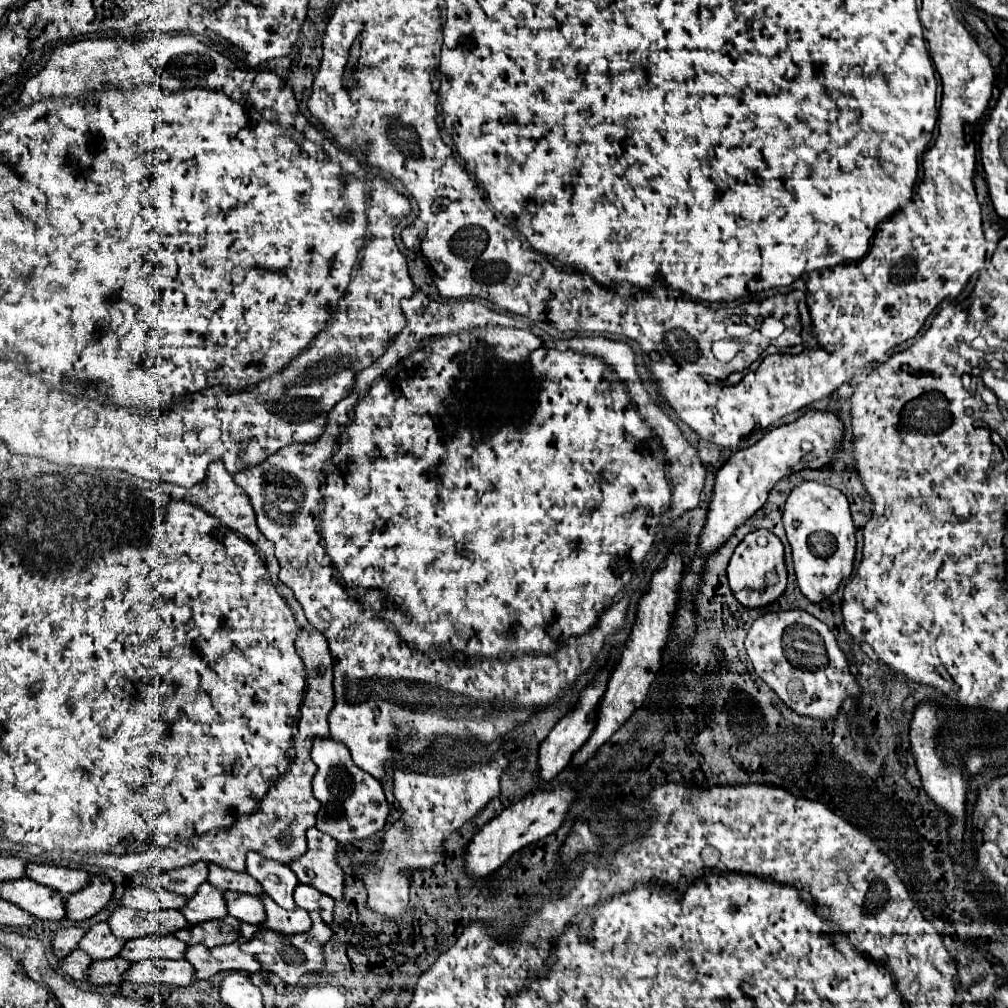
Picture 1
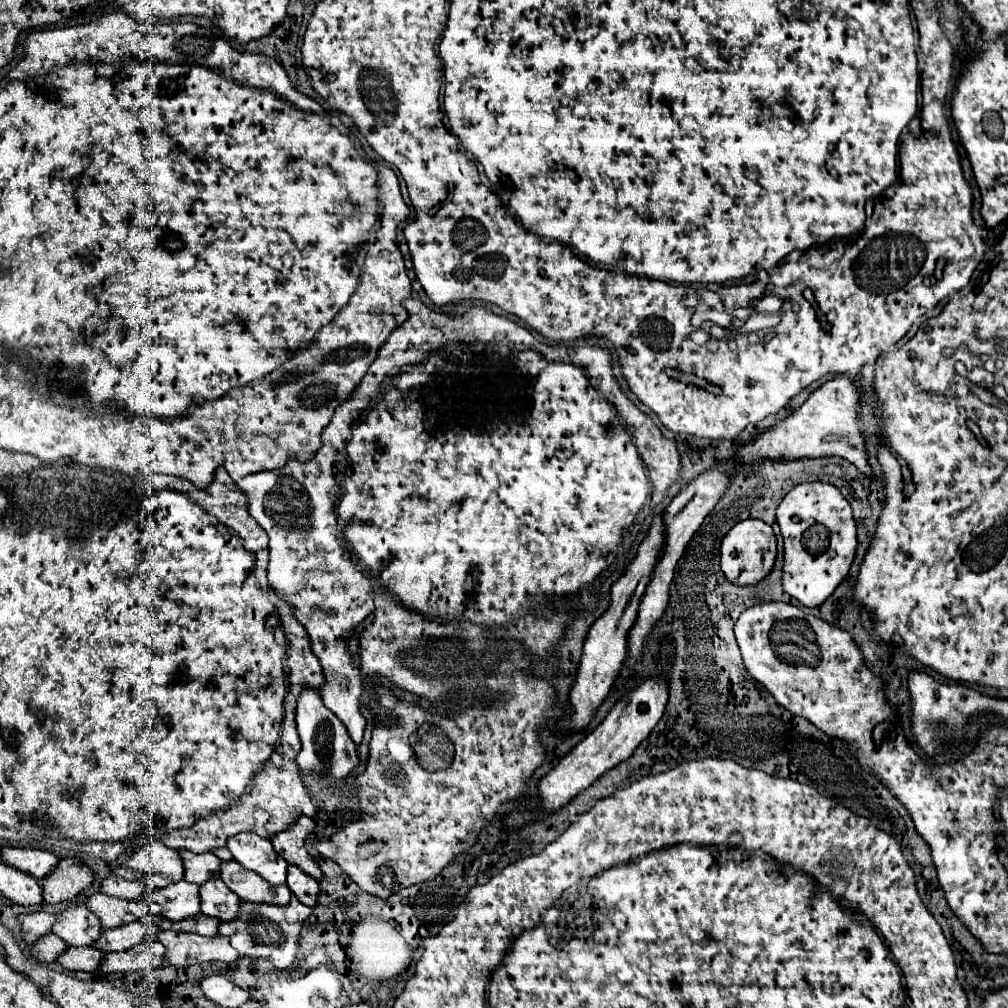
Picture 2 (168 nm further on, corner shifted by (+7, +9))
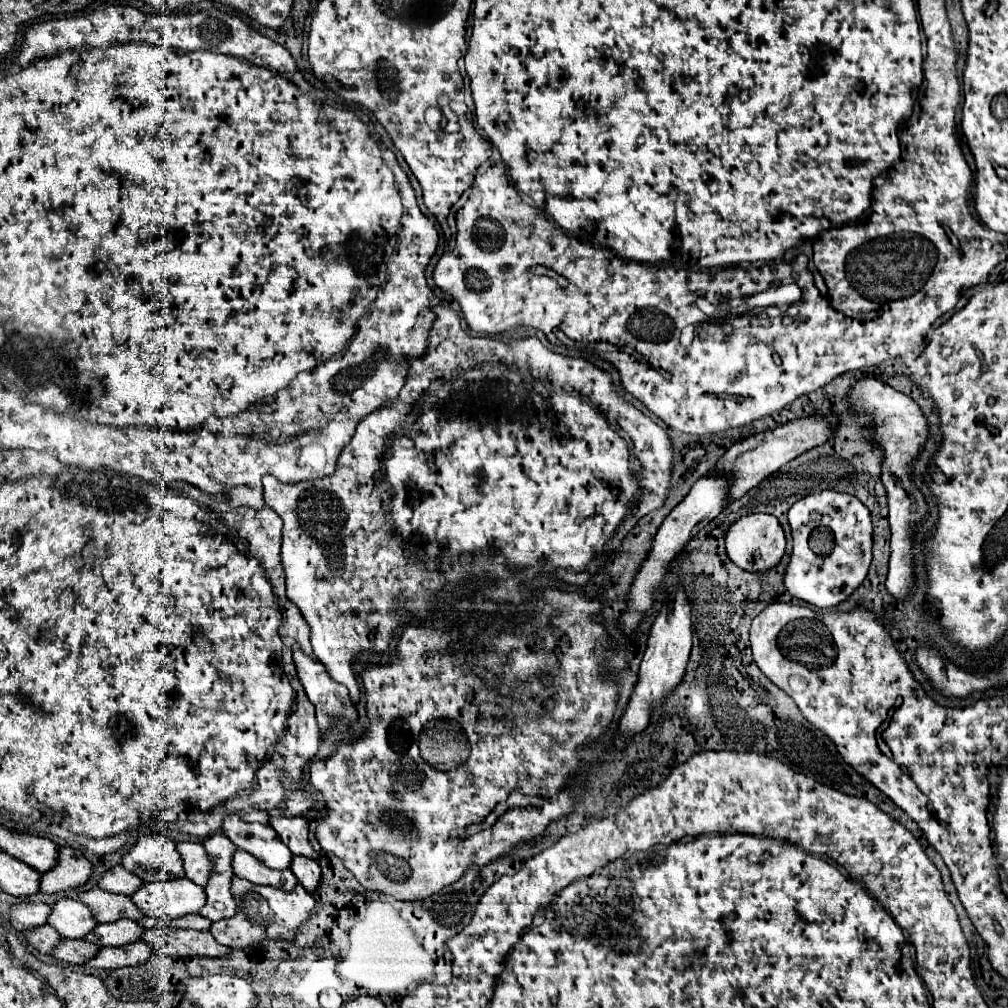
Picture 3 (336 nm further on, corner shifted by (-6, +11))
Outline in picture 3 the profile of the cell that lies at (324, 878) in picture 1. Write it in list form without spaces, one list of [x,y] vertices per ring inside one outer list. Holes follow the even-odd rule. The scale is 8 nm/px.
[[[301,816],[271,818],[269,826],[279,834],[279,838],[289,846],[289,850],[293,854],[313,858],[313,860],[319,858],[319,854],[311,848],[309,840],[307,840],[307,820],[305,818],[301,818]]]

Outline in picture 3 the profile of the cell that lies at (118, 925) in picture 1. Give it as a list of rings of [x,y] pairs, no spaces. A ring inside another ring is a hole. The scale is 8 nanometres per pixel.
[[[97,886],[81,892],[79,900],[95,914],[97,922],[117,922],[121,918],[139,920],[143,916],[143,914],[139,914],[137,906],[131,902],[129,896],[105,892]]]

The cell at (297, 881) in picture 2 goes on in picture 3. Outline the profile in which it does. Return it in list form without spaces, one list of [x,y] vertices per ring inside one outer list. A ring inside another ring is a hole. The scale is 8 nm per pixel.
[[[295,856],[291,860],[291,870],[297,876],[297,880],[305,886],[307,892],[315,892],[315,888],[319,886],[319,878],[321,878],[321,868],[315,860]]]

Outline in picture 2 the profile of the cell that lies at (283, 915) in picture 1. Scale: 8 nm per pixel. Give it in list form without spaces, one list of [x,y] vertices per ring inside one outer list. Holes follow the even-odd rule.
[[[230,860],[222,864],[220,868],[220,878],[224,884],[234,890],[242,900],[250,900],[256,904],[270,904],[270,906],[288,906],[292,892],[288,886],[270,886],[266,884],[256,872],[250,872],[242,868],[236,860]]]

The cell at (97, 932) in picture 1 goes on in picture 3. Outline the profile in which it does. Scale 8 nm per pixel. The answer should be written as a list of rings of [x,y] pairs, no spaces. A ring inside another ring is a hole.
[[[61,898],[51,906],[51,914],[47,916],[47,924],[53,926],[61,938],[83,938],[89,934],[97,920],[85,904],[73,898]]]

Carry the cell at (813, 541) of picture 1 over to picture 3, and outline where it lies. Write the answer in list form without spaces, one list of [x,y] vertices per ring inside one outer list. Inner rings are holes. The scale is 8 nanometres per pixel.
[[[823,490],[797,500],[789,508],[793,554],[787,564],[785,590],[817,608],[833,608],[853,594],[871,564],[871,516],[851,494]],[[815,542],[815,550],[809,546]]]

